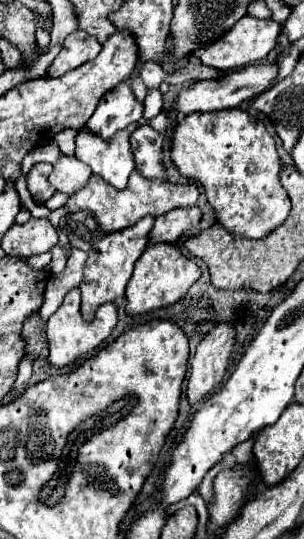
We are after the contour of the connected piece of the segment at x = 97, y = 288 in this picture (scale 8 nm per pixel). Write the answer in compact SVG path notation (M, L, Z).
M145 216L141 218L141 222L137 222L135 226L129 226L121 232L113 232L105 238L101 238L97 244L93 244L93 250L89 252L89 258L85 262L85 276L81 282L81 314L85 318L85 322L91 322L95 316L95 310L105 304L105 302L113 302L113 304L121 304L125 300L125 288L127 282L133 274L133 264L135 260L143 254L143 250L147 248L147 236L149 230L153 228L155 218L153 216Z

